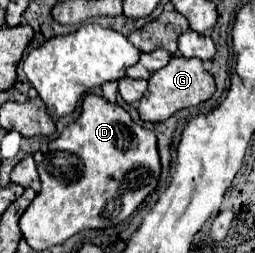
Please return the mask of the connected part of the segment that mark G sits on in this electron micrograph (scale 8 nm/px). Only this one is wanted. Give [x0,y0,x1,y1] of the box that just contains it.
[139,54,217,122]

